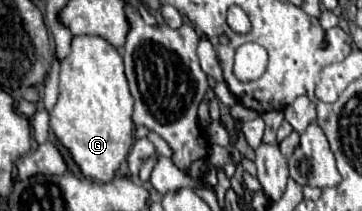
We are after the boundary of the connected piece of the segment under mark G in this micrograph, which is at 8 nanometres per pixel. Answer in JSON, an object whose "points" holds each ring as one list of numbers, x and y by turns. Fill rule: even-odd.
{"points":[[80,35,72,39,72,51,60,63,60,95,50,111,50,129,70,151,86,179,110,183,132,147,132,105,122,57,102,37]]}

